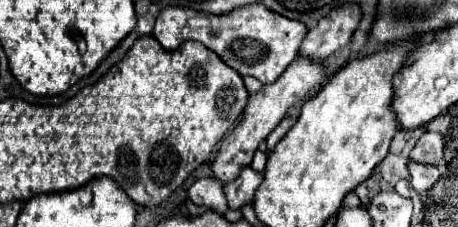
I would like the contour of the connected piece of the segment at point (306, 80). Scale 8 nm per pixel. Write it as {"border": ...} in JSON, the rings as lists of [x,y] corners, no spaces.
{"border":[[[295,59],[285,71],[283,75],[271,83],[271,85],[263,85],[263,89],[259,93],[249,95],[249,103],[245,107],[245,113],[241,117],[241,121],[237,123],[237,127],[231,131],[231,135],[227,135],[217,151],[217,157],[211,165],[213,177],[221,183],[227,185],[233,179],[237,179],[237,175],[241,173],[241,169],[245,169],[251,159],[253,153],[257,151],[259,143],[267,139],[267,135],[277,127],[277,123],[285,117],[287,109],[293,107],[295,103],[299,103],[311,87],[315,87],[317,83],[321,83],[325,77],[325,69],[321,63],[309,63],[309,59]]]}

